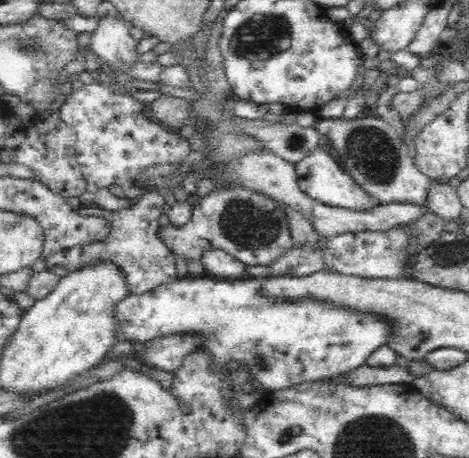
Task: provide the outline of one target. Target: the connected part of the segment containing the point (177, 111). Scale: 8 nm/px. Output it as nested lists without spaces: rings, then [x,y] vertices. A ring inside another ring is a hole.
[[[159,94],[148,103],[148,114],[170,129],[176,130],[186,118],[186,101],[177,95]]]

